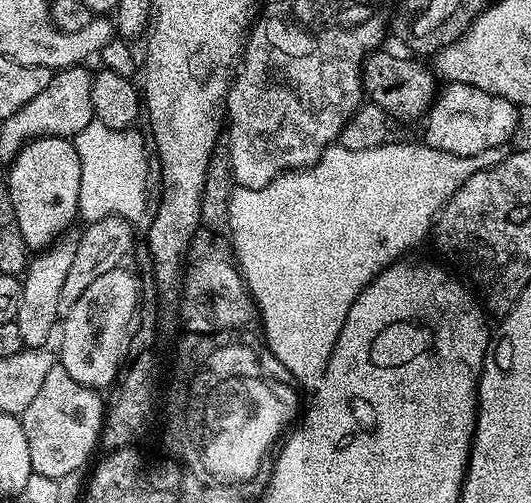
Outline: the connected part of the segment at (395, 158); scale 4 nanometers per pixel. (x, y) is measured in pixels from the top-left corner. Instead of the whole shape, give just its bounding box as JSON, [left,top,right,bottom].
[226,141,503,387]

